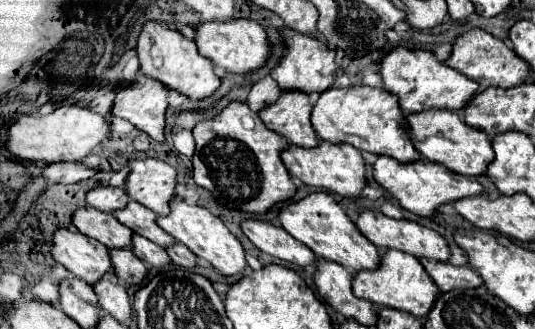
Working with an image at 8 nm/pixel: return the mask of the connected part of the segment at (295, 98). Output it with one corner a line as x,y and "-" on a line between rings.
299,91
283,93
281,99
259,113
261,121
275,133
283,135
297,147
317,147
321,139
315,135
309,121
317,95
305,95

